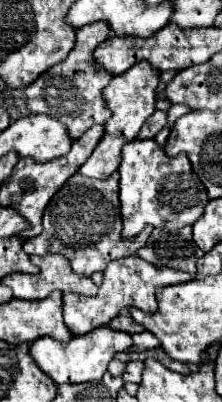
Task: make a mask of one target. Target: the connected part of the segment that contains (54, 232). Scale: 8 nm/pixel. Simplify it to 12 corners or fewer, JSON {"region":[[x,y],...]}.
{"region":[[118,173],[74,175],[50,199],[28,255],[60,253],[80,275],[130,257]]}

